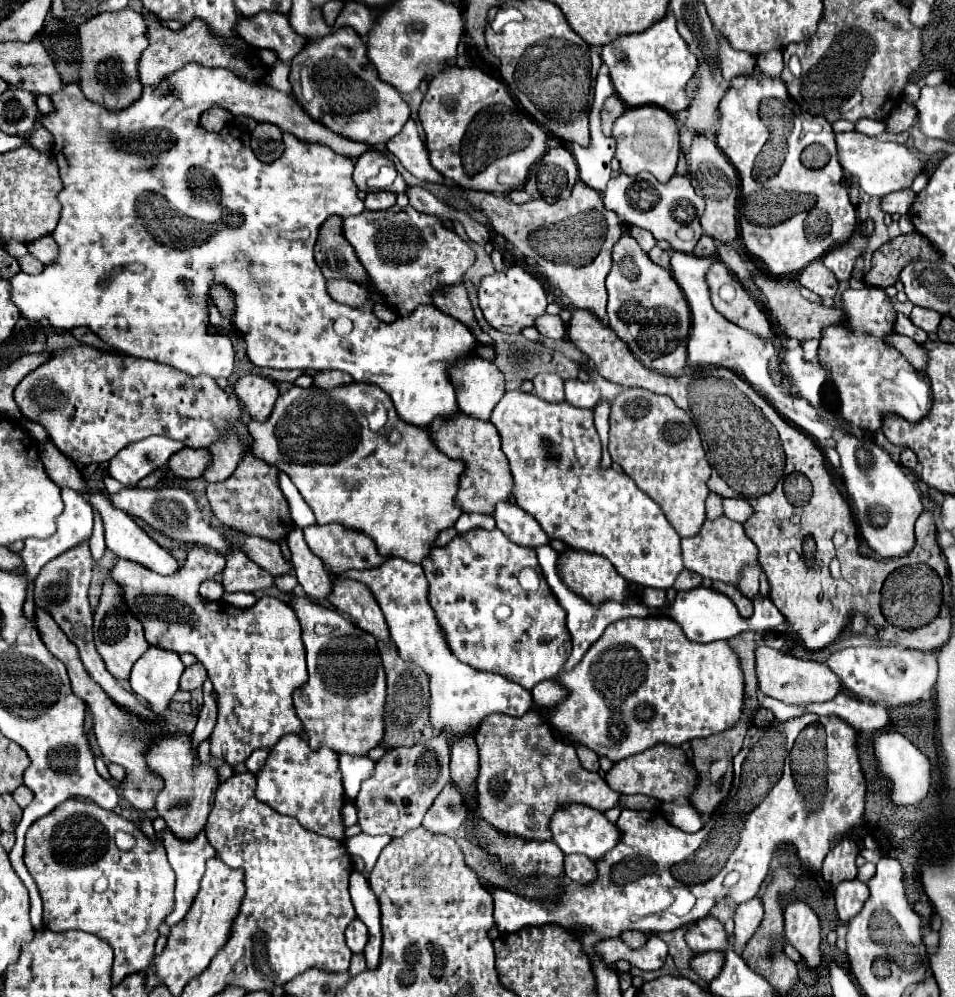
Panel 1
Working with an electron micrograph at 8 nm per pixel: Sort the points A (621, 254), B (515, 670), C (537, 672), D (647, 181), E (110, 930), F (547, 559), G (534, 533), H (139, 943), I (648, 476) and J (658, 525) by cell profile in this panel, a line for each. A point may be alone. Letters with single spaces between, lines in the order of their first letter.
A
B C
D
E H
F
G
I
J

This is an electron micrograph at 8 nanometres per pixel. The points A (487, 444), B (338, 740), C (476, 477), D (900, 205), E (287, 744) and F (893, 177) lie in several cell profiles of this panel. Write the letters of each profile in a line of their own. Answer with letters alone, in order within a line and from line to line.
A C
B
D
E
F

